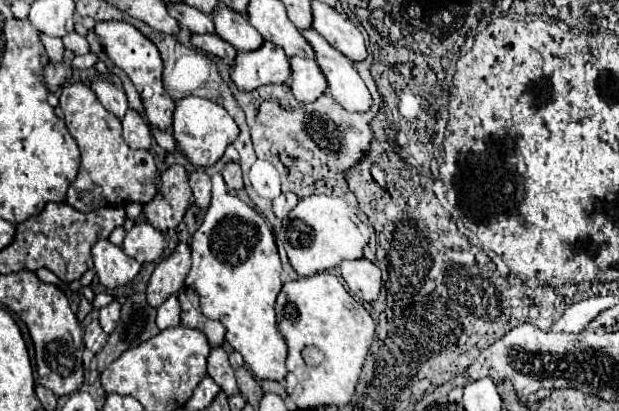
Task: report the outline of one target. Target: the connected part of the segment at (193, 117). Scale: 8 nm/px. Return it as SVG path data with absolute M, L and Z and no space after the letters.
M185 97L177 103L173 113L173 139L177 149L187 157L187 161L195 167L211 167L215 165L229 143L233 143L239 135L239 127L233 117L217 103L201 97Z

